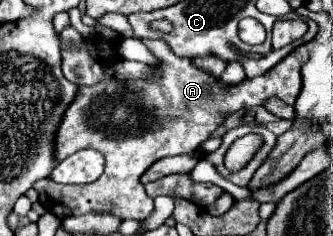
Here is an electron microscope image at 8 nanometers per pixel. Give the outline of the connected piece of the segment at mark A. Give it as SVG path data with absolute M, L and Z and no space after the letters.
M317 39L309 41L307 45L297 47L289 57L281 61L281 65L273 67L269 73L255 77L255 79L245 79L243 83L235 87L223 87L219 79L213 79L205 71L197 69L191 65L191 61L173 57L171 49L167 47L165 41L143 41L161 61L165 61L163 69L159 69L159 75L153 81L101 81L93 87L81 87L77 93L77 99L69 105L65 111L65 117L61 121L61 129L57 131L57 141L55 141L55 157L63 161L71 153L91 147L99 149L105 155L105 171L103 175L85 185L61 185L51 179L41 179L33 185L33 189L39 193L39 201L47 211L53 211L57 217L67 217L67 215L81 215L87 211L109 211L119 215L121 219L147 219L153 213L153 199L147 197L143 185L141 185L141 175L153 165L153 161L167 157L167 155L183 155L183 153L193 153L209 135L217 129L217 125L223 121L227 113L239 111L239 109L249 109L255 105L263 105L263 101L271 95L279 97L283 103L293 105L299 91L301 91L301 67L309 59L311 49L315 47Z

